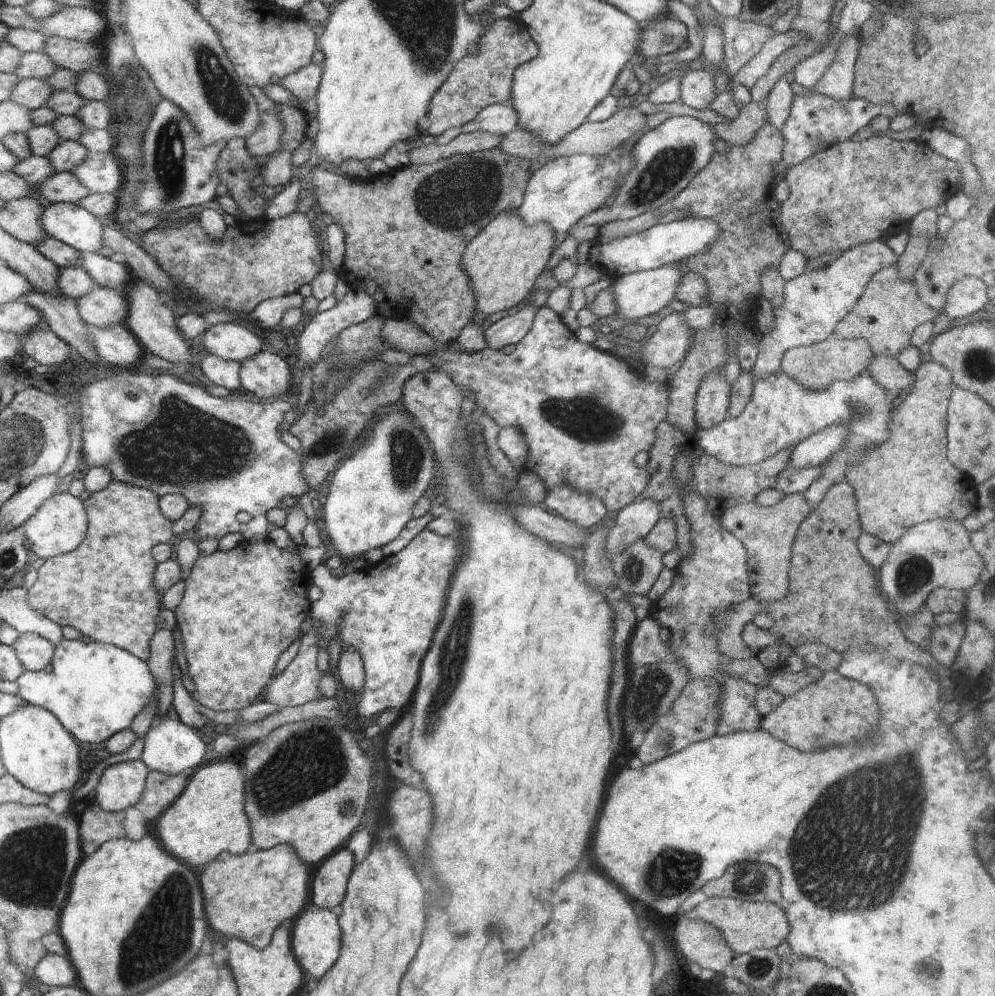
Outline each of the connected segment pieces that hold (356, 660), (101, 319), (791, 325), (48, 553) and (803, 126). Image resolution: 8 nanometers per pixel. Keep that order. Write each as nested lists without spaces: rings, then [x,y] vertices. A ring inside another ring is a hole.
[[[351,647],[340,654],[336,678],[340,686],[350,692],[363,692],[365,672],[360,655]]]
[[[92,282],[88,292],[79,296],[75,303],[80,318],[96,328],[124,325],[127,302],[115,290]]]
[[[865,242],[844,251],[836,260],[814,269],[804,271],[785,283],[784,302],[780,308],[774,309],[776,326],[773,332],[764,335],[759,341],[759,351],[751,373],[754,377],[765,377],[781,370],[781,358],[786,350],[792,347],[810,346],[819,343],[836,332],[836,325],[856,306],[870,279],[880,270],[897,264],[898,256],[882,242]]]
[[[56,493],[50,495],[22,526],[24,536],[29,540],[29,547],[35,558],[50,559],[64,553],[69,553],[80,546],[86,538],[86,506],[82,506],[82,500],[74,498],[70,493]]]
[[[810,90],[805,95],[794,95],[788,118],[785,120],[787,129],[782,132],[783,155],[781,162],[788,170],[816,154],[819,145],[825,143],[830,146],[836,143],[846,143],[861,128],[870,125],[873,118],[880,116],[892,118],[894,115],[898,116],[898,114],[900,112],[891,105],[880,107],[856,97],[837,101],[836,98],[833,99],[822,93],[815,93],[814,90]]]

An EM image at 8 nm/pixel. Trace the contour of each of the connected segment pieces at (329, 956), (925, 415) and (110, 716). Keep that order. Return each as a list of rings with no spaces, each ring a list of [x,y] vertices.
[[[309,906],[298,914],[291,934],[291,947],[306,976],[314,980],[324,976],[332,968],[341,947],[341,928],[336,914],[316,906]]]
[[[924,361],[913,376],[912,390],[894,403],[889,422],[888,440],[865,451],[859,465],[853,465],[845,480],[852,486],[857,513],[864,533],[894,544],[905,534],[914,530],[917,524],[931,520],[964,520],[979,506],[977,487],[970,476],[960,472],[946,456],[947,434],[945,433],[946,414],[954,386],[947,368],[934,361]]]
[[[62,639],[53,650],[52,672],[24,671],[15,682],[18,694],[30,703],[54,713],[72,736],[82,742],[99,743],[107,741],[117,732],[130,728],[132,721],[142,709],[153,700],[157,686],[154,674],[148,666],[131,652],[120,647],[96,641]]]

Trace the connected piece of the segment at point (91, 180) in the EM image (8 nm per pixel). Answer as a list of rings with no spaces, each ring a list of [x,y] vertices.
[[[88,152],[71,173],[90,193],[118,193],[123,185],[120,160],[114,152]]]

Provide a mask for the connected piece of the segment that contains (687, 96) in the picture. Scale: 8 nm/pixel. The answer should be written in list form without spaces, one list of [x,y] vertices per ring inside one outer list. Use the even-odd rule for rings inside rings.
[[[709,67],[703,70],[692,70],[681,78],[680,102],[704,110],[709,108],[711,100],[716,96],[714,72]]]

